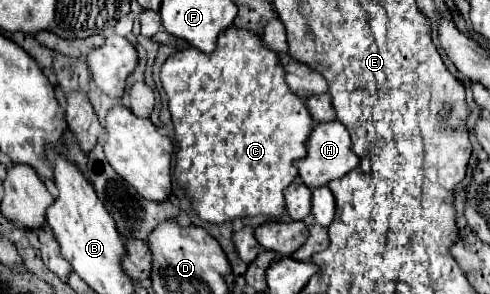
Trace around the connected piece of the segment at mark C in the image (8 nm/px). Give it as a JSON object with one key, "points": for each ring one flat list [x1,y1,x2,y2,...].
{"points":[[231,25,219,35,211,55,203,55,203,51,195,51,195,47,175,51,161,67,161,83,169,97,179,147,175,179,189,191,199,217,211,223,225,223,249,215,279,219,285,211,283,191,297,177,293,161,307,153,307,135,311,135,315,121,303,99,287,89,283,63,277,53,263,45,257,31]]}

